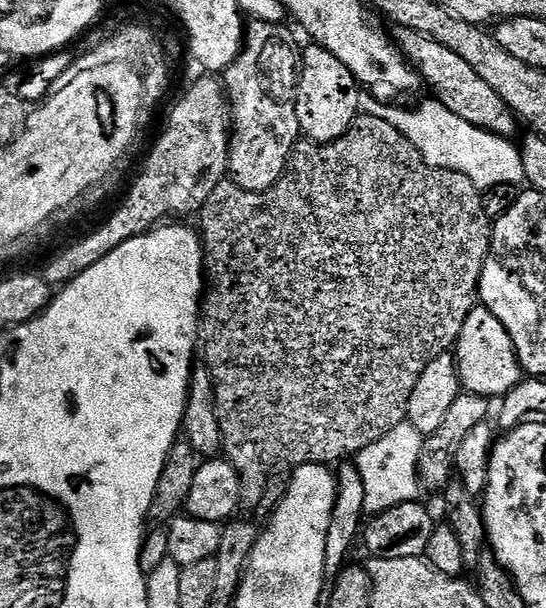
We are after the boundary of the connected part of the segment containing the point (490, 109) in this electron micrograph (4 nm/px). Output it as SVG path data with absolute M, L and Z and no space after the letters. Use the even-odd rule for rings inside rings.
M402 26L397 30L398 47L428 86L430 84L434 90L433 95L445 108L464 118L464 122L472 122L472 126L483 128L486 132L507 138L517 137L520 121L513 108L507 106L504 98L500 98L500 94L496 94L496 90L492 90L492 86L488 86L488 82L484 82L484 78L476 74L476 70L468 62L464 62L460 54L456 54L456 50L450 50L448 46L444 46L444 42L436 42L436 38L425 36L423 32L412 28Z

